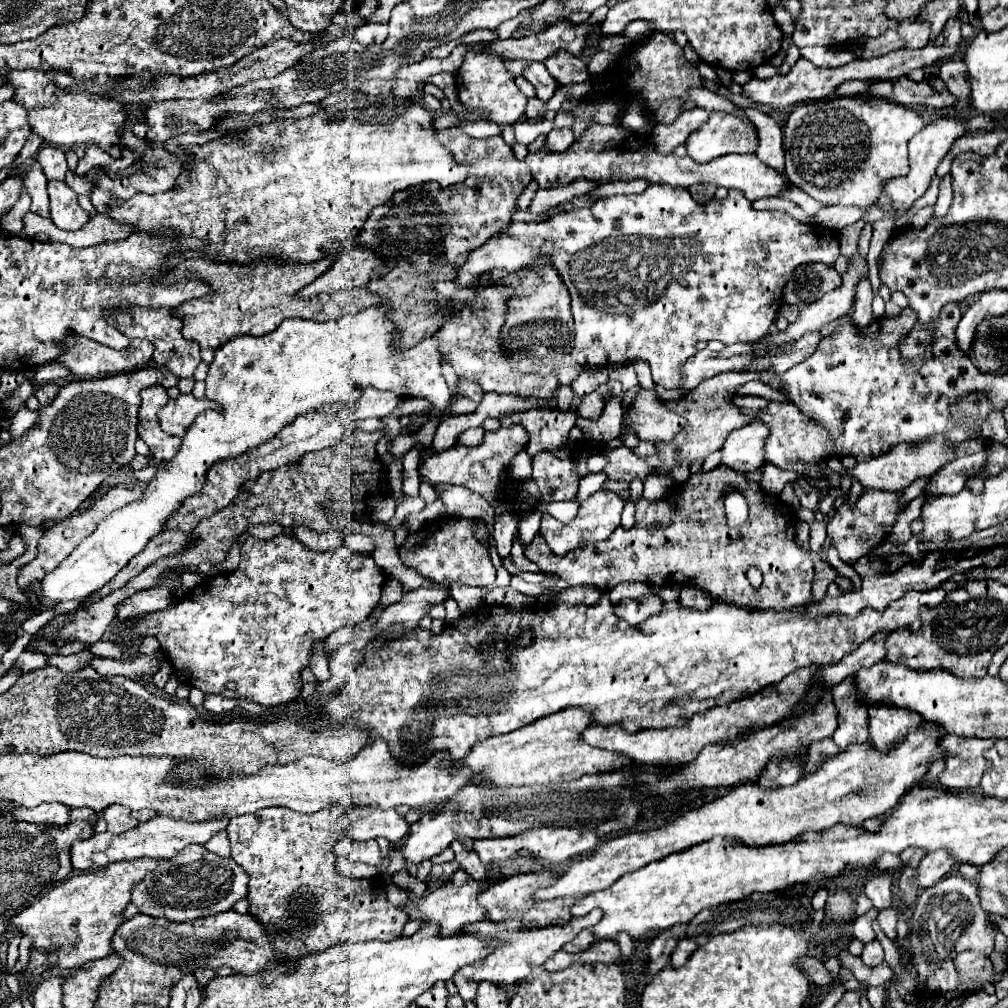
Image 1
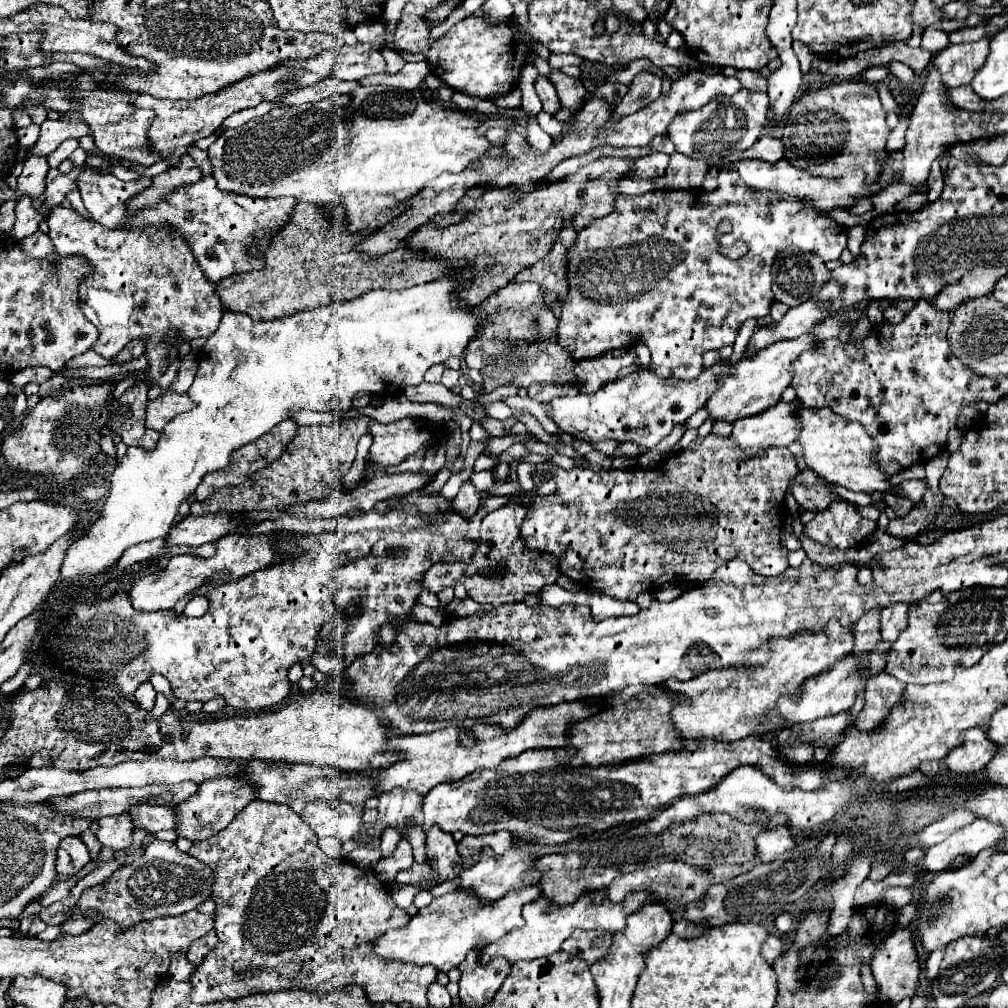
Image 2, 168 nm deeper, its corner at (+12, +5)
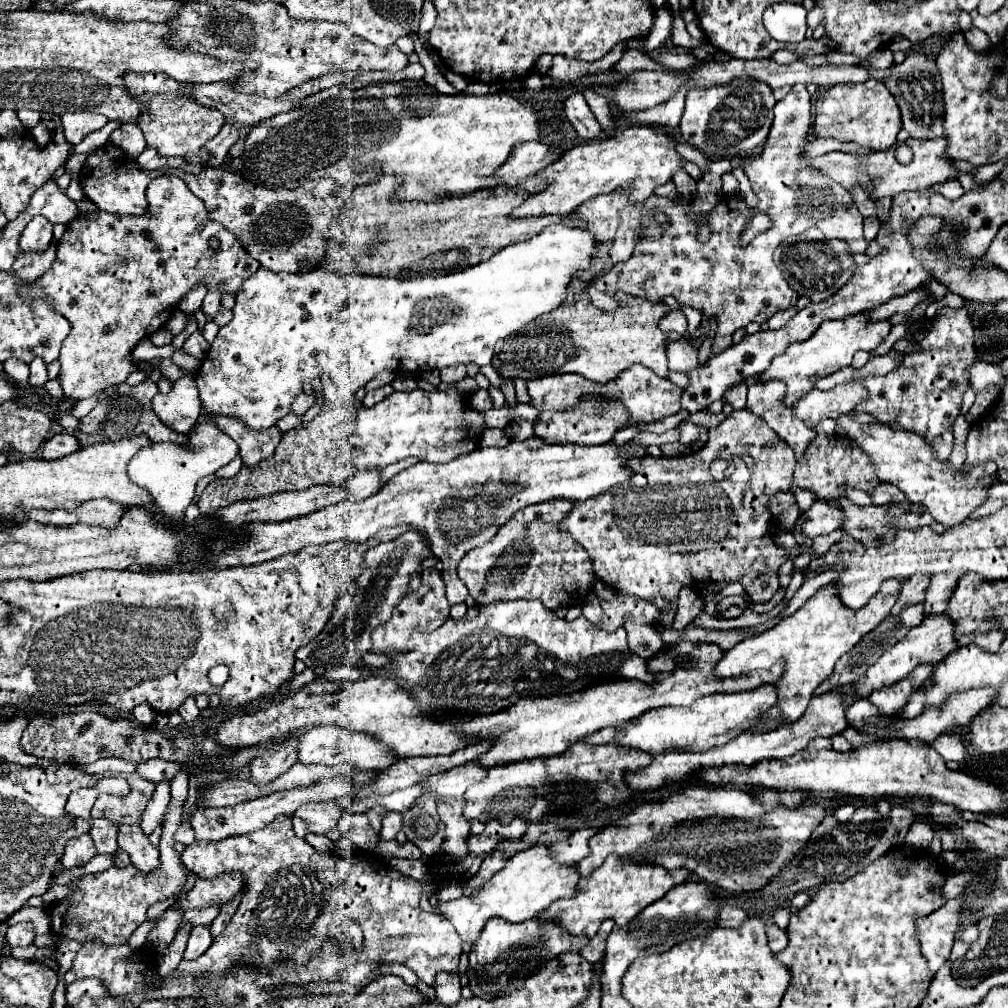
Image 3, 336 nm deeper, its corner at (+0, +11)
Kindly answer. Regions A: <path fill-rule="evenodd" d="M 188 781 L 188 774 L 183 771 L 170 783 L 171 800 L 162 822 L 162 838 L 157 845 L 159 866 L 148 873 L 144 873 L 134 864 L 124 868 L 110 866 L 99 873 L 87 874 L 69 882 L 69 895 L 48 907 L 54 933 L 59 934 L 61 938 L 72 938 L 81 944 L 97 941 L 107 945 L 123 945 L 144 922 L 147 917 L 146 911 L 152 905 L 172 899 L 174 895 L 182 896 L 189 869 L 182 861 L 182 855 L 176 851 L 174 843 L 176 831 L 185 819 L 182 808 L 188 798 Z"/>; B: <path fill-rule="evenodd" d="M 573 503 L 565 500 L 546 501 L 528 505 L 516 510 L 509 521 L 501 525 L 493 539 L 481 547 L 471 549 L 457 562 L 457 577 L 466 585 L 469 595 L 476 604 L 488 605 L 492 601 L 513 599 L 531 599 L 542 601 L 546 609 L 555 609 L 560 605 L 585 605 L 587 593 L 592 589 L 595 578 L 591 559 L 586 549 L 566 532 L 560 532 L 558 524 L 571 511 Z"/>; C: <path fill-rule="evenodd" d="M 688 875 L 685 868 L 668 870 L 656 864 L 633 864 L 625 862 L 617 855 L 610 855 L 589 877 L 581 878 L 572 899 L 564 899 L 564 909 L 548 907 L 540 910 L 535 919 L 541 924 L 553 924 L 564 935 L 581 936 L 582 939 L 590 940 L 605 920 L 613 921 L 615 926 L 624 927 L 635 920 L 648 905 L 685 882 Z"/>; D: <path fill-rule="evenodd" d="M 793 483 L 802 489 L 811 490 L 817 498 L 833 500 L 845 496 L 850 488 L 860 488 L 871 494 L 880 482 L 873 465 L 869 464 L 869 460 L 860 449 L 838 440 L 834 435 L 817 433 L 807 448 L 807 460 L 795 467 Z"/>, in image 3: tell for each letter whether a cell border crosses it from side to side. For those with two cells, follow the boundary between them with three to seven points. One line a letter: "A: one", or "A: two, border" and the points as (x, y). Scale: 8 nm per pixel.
A: one
B: one
C: one
D: one

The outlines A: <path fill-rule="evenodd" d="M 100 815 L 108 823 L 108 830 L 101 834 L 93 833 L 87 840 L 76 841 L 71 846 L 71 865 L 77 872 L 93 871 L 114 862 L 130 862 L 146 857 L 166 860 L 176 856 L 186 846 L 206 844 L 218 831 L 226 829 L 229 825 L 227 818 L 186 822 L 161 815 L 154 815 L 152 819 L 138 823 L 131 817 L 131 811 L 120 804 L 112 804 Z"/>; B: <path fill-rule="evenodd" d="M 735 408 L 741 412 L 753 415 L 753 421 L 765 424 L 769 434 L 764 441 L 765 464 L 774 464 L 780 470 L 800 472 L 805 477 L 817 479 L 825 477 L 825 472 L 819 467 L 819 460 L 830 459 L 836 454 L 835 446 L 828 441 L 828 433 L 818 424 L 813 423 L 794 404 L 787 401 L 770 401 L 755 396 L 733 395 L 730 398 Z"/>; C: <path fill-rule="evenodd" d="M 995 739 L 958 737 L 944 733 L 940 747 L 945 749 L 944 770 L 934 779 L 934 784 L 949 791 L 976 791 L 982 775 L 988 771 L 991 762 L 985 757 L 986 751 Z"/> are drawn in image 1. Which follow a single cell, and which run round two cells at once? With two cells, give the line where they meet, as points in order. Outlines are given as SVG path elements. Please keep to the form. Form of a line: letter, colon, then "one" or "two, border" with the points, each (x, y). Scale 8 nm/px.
A: two, border (138, 823), (121, 833), (107, 831)
B: one
C: one

